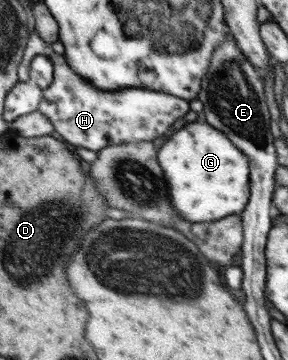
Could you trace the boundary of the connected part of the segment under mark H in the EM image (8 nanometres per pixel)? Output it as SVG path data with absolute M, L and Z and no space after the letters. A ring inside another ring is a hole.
M34 30L29 33L28 46L24 52L23 62L19 68L19 79L21 81L29 80L29 66L35 56L47 56L54 66L54 77L52 83L42 92L42 97L38 106L38 111L44 114L54 126L54 130L61 134L61 138L74 146L83 146L87 150L99 153L102 148L115 146L116 144L137 143L142 140L153 140L160 137L171 124L178 126L182 118L190 110L190 101L171 96L165 92L155 92L147 88L118 88L116 91L101 90L85 80L83 76L75 71L69 65L67 57L55 53L51 44L45 41L39 33Z

